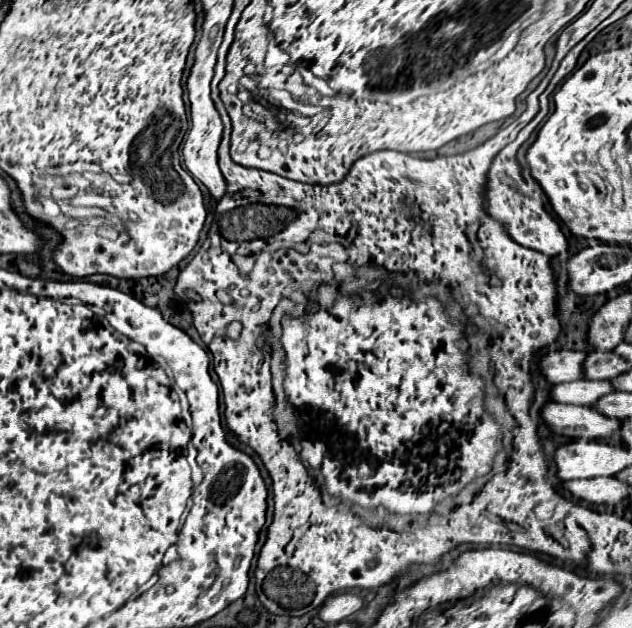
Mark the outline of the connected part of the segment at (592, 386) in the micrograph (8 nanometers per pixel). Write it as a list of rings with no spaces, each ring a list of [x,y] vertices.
[[[577,379],[573,383],[557,383],[551,387],[551,399],[557,403],[571,403],[571,405],[593,405],[599,397],[611,393],[613,387],[609,381],[583,381]]]

